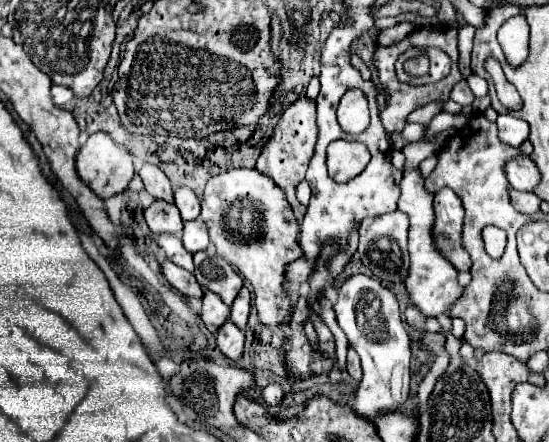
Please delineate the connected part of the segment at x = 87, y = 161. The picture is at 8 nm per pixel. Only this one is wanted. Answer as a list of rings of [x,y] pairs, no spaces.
[[[97,132],[95,136],[87,138],[87,142],[77,152],[75,168],[77,168],[77,174],[81,176],[81,180],[85,184],[89,184],[89,188],[93,192],[97,192],[97,196],[101,196],[103,200],[123,192],[135,174],[133,156],[127,150],[123,150],[119,144],[115,144],[111,140],[111,136],[105,132]]]

